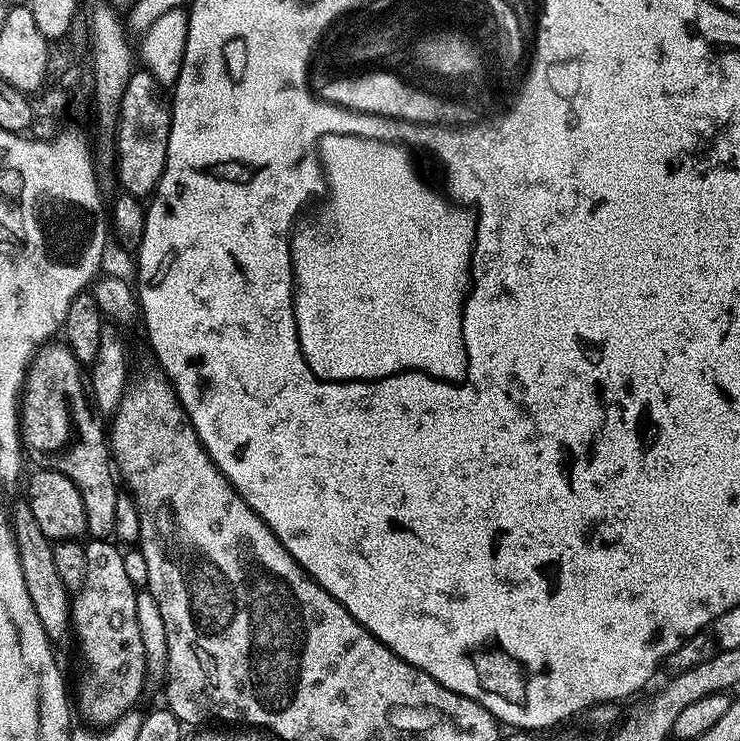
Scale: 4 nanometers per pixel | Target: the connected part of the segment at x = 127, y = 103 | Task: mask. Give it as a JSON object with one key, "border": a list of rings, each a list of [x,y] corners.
{"border":[[[147,70],[133,71],[128,79],[126,94],[122,98],[120,126],[116,129],[116,155],[118,157],[118,184],[127,195],[148,198],[153,195],[166,166],[166,150],[170,142],[172,109],[162,85]]]}

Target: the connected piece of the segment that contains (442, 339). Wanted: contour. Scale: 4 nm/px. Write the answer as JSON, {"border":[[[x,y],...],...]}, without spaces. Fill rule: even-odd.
{"border":[[[326,134],[319,142],[318,155],[328,201],[312,220],[309,228],[293,235],[290,240],[292,266],[292,318],[296,321],[296,337],[313,376],[319,380],[347,382],[350,380],[381,380],[402,372],[425,372],[435,380],[459,384],[468,374],[468,355],[462,334],[464,300],[472,278],[472,248],[476,244],[476,218],[467,207],[457,206],[443,191],[435,192],[420,177],[409,149],[402,144],[371,140],[350,134]]]}

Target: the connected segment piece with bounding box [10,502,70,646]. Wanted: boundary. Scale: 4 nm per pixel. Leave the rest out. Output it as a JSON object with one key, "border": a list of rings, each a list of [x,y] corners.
{"border":[[[20,502],[16,509],[11,509],[10,523],[22,566],[22,578],[26,578],[26,590],[30,594],[30,602],[34,602],[38,622],[42,622],[42,630],[46,630],[53,645],[60,646],[60,643],[70,636],[70,589],[64,585],[62,578],[58,578],[52,553],[53,541],[48,540],[46,534],[42,534],[42,526],[38,526],[38,518],[34,518],[27,502]]]}

